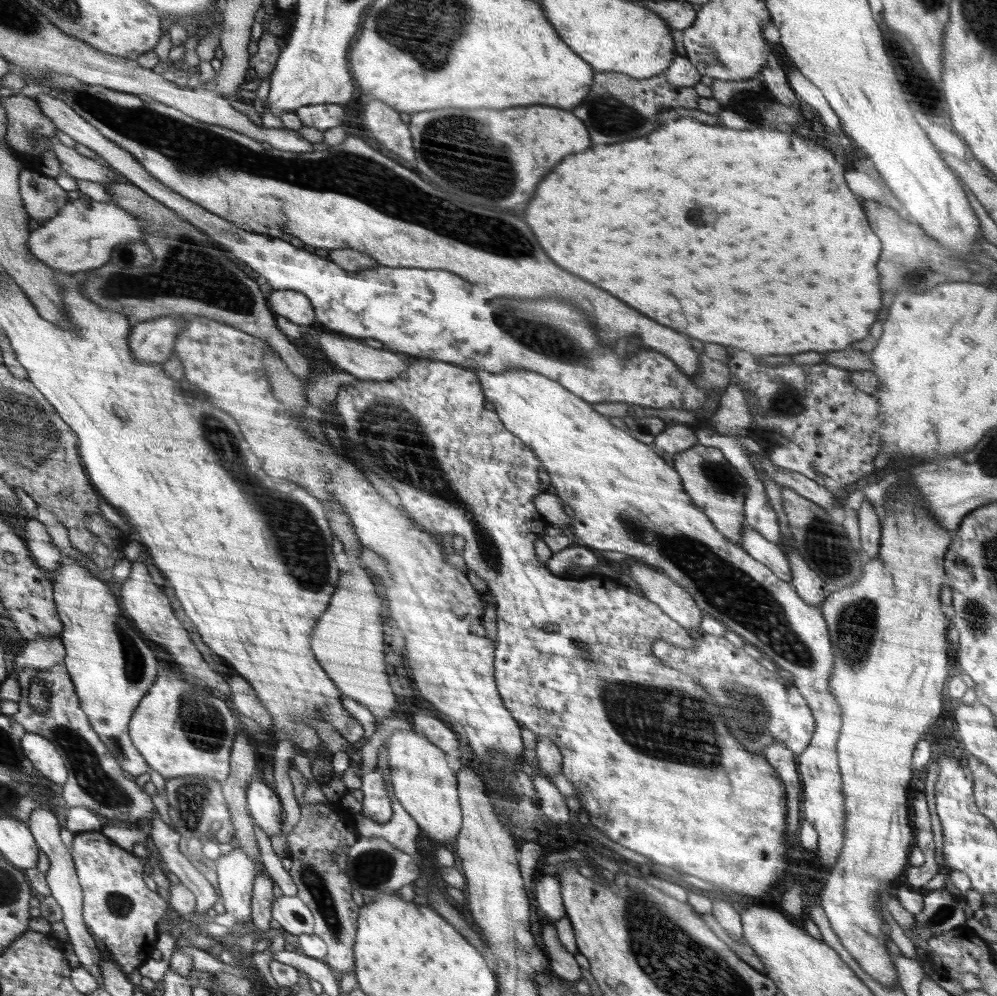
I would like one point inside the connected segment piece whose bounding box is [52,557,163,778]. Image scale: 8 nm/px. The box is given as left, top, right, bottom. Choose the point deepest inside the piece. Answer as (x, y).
(113, 668)

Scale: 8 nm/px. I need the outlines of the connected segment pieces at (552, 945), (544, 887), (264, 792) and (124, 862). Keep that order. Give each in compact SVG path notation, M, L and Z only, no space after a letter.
M544 923L541 929L542 942L545 944L545 949L548 950L548 956L551 958L552 970L566 980L584 980L582 970L576 963L574 955L560 943L556 927L552 923Z
M545 875L535 884L534 896L544 917L555 922L567 916L561 895L561 882L558 878Z
M255 781L248 787L248 810L254 823L272 837L280 834L284 812L278 793L265 781Z
M101 830L77 834L71 852L85 892L86 922L106 945L108 955L131 975L142 964L152 962L160 938L158 922L171 910L170 900L146 884L144 872L150 860L138 858L124 850L124 846L114 844Z

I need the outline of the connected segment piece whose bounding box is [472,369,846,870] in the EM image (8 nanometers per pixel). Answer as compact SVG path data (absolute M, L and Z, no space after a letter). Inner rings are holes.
M472 369L475 371L476 376L482 383L484 388L484 395L487 396L488 402L494 405L496 414L503 421L503 425L507 427L512 434L519 435L522 442L527 443L529 447L534 451L540 460L542 460L544 467L550 472L552 486L556 488L556 494L561 500L566 503L572 510L574 510L573 526L576 537L580 538L584 542L585 546L591 550L613 550L616 552L623 552L627 556L633 556L639 559L639 562L645 563L646 565L658 566L662 568L662 572L665 572L674 582L679 583L688 594L693 595L695 602L698 604L700 611L706 615L713 616L718 621L725 625L726 629L732 630L739 634L741 638L747 643L756 646L762 653L766 654L766 657L770 659L779 669L788 670L792 677L790 678L796 687L801 691L804 698L807 699L808 705L811 707L815 717L815 734L811 738L810 744L806 749L800 753L797 758L798 772L802 776L801 786L803 787L804 793L804 818L810 825L816 830L818 834L818 845L817 845L817 862L824 869L829 869L837 861L839 852L844 847L844 794L842 794L842 780L840 780L840 770L838 770L838 758L836 758L836 740L840 736L840 728L842 728L842 710L838 706L839 701L835 697L834 693L829 686L829 681L833 676L834 672L834 654L832 654L831 635L827 627L826 618L821 608L814 606L808 606L808 603L800 598L799 593L795 590L795 586L792 583L782 580L779 576L776 576L767 566L764 566L758 560L754 560L753 556L750 556L741 546L736 545L731 540L728 540L716 527L715 523L701 511L688 496L686 488L682 488L683 482L680 482L678 474L674 468L666 466L666 462L658 456L658 452L652 452L648 448L647 443L640 442L639 439L632 436L628 436L624 430L612 426L602 414L598 414L596 410L592 410L592 406L585 402L580 396L572 394L567 388L564 388L562 383L556 382L555 379L548 378L547 375L538 374L537 372L525 370L525 369L508 369L508 371L498 374L497 372L486 371L486 369Z

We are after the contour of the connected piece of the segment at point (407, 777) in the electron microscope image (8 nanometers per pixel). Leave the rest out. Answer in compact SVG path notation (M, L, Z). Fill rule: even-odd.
M395 730L388 738L390 780L400 805L420 826L421 834L440 844L450 844L459 837L460 816L456 778L446 764L446 756L440 747L414 730Z

